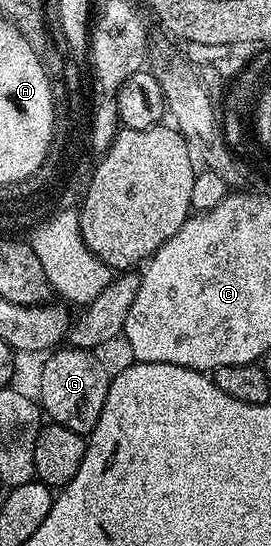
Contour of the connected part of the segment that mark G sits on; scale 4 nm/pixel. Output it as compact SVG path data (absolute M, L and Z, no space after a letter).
M59 347L45 357L45 362L40 397L41 411L46 416L50 415L49 419L53 423L68 430L83 434L93 432L104 410L112 376L100 366L93 351L85 348Z

